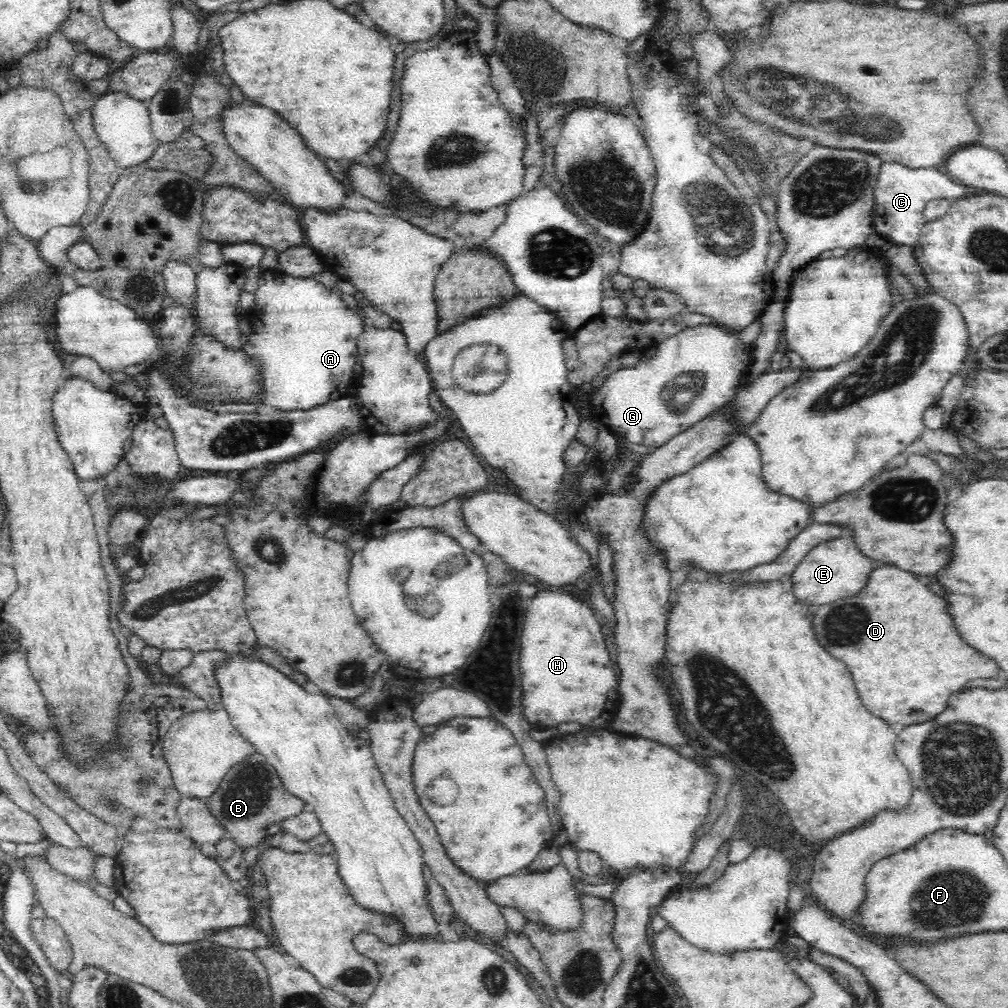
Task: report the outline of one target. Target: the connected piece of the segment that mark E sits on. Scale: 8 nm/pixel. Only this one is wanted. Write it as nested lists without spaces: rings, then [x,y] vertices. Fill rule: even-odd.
[[[852,534],[830,540],[814,547],[791,575],[793,593],[804,604],[819,605],[831,603],[844,597],[854,596],[868,582],[874,567],[874,560],[868,558],[856,545]]]

